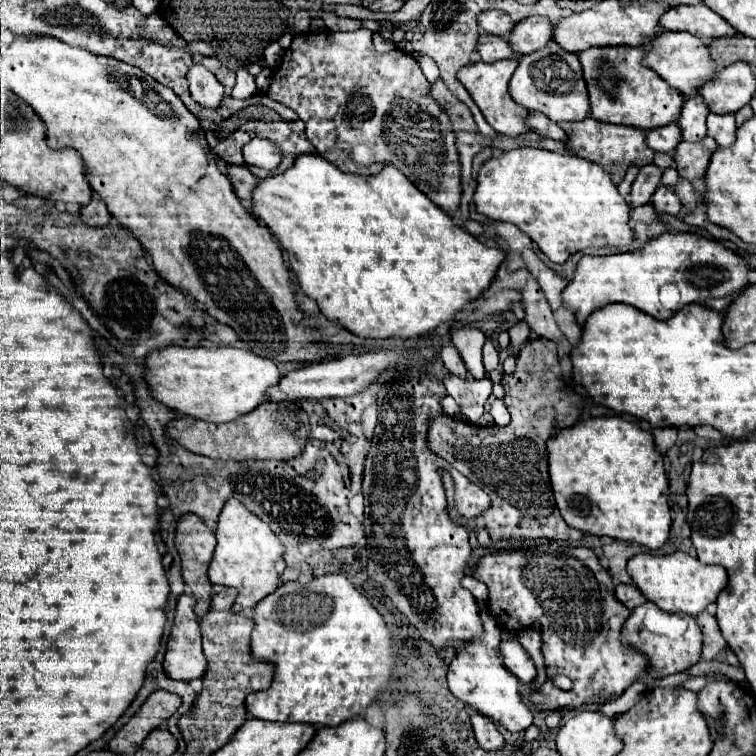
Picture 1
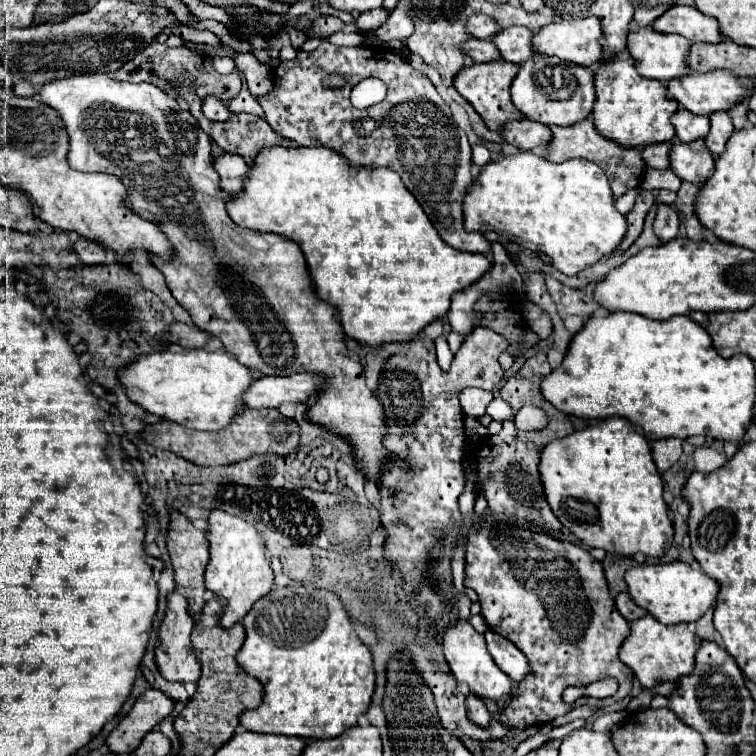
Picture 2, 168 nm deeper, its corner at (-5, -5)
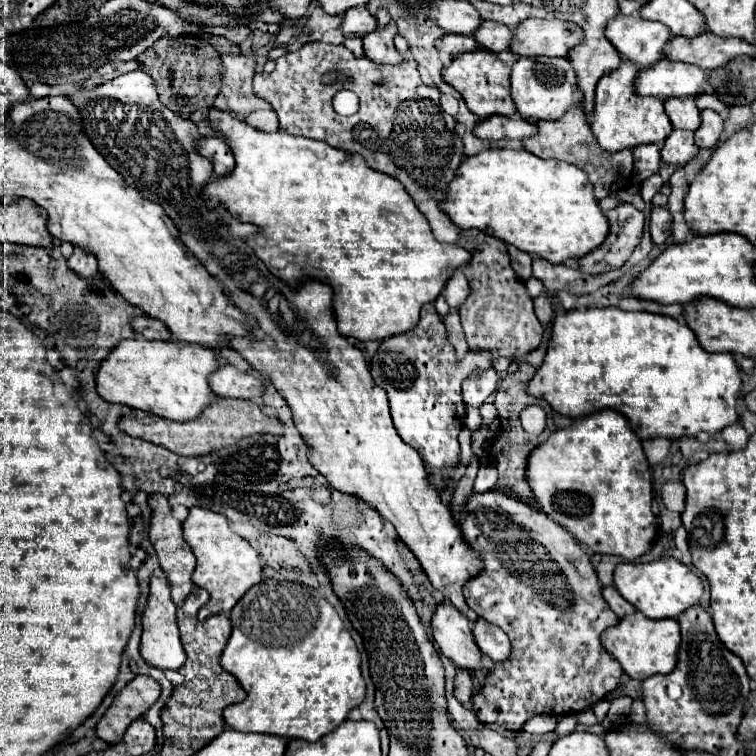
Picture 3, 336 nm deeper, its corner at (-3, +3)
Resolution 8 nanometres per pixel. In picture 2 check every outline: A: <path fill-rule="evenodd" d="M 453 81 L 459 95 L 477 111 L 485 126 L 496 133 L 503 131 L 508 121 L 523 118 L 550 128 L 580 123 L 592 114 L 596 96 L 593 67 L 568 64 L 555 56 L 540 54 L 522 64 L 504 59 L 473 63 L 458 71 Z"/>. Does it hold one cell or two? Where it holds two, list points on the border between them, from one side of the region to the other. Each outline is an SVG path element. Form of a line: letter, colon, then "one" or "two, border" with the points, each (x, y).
A: two, border (520, 64), (519, 70), (510, 85), (509, 93), (512, 104), (524, 117)

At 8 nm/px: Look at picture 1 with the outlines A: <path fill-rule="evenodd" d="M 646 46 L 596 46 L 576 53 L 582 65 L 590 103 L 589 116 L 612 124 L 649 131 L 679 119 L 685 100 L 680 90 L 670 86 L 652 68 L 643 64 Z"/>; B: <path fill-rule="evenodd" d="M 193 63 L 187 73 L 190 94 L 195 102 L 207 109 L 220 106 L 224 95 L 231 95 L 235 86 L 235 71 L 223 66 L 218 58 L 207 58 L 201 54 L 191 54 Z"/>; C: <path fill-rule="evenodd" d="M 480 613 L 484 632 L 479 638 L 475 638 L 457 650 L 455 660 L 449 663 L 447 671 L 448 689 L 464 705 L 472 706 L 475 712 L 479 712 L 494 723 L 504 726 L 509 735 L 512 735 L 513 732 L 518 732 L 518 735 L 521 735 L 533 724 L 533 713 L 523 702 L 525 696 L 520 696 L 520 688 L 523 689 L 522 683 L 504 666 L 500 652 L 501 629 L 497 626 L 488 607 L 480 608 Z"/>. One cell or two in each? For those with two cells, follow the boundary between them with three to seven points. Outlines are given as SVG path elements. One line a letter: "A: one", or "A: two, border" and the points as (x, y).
A: one
B: two, border (193, 63), (201, 63), (223, 87), (225, 94)
C: one

